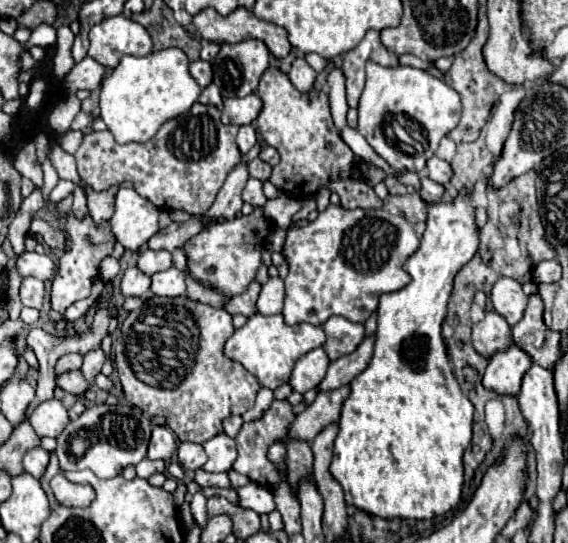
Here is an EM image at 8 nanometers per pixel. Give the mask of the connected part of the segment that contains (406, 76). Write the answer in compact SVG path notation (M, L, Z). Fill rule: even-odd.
M367 62L367 82L363 94L359 98L359 124L357 132L371 144L371 148L385 158L395 170L411 170L421 172L425 162L435 154L443 136L447 136L461 118L461 100L459 94L447 86L443 80L431 76L425 70L411 68L411 66L393 66L385 68L375 62ZM403 114L421 124L421 134L425 140L413 140L413 144L405 144L399 140L391 128L391 120Z

